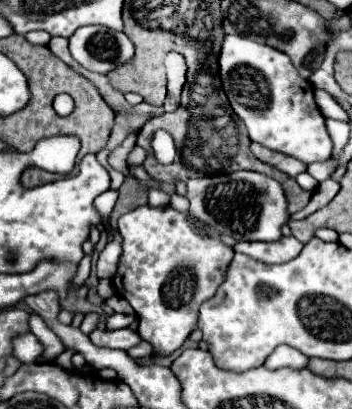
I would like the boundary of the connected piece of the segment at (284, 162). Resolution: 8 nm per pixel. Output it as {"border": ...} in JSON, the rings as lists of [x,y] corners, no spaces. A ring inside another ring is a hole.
{"border":[[[252,143],[250,145],[250,151],[254,153],[256,159],[260,159],[260,161],[264,161],[264,163],[268,163],[268,165],[280,169],[280,171],[284,171],[290,177],[296,177],[298,173],[304,173],[306,171],[306,165],[302,161],[298,161],[294,157],[288,157],[284,153],[270,151],[270,149],[266,149],[266,147],[258,145],[258,143]]]}

